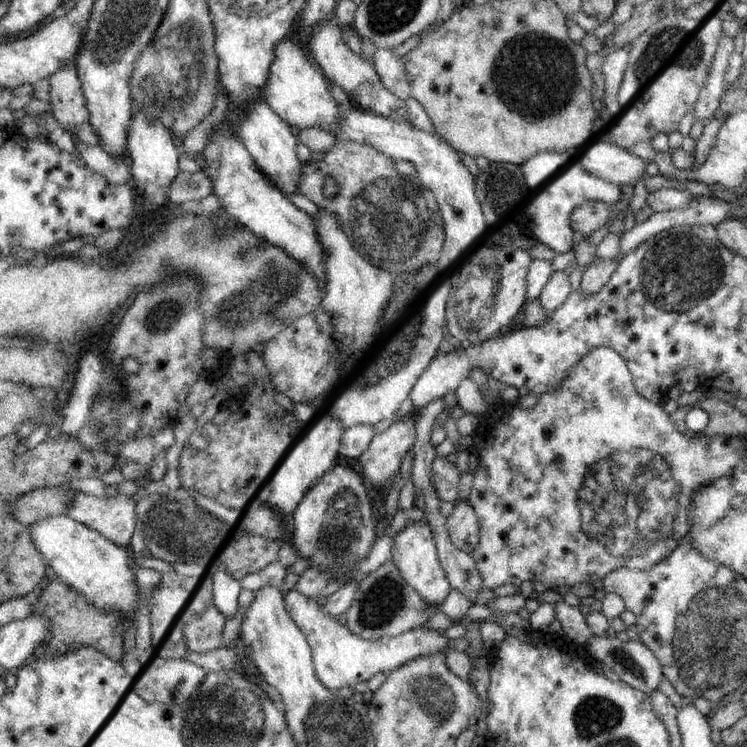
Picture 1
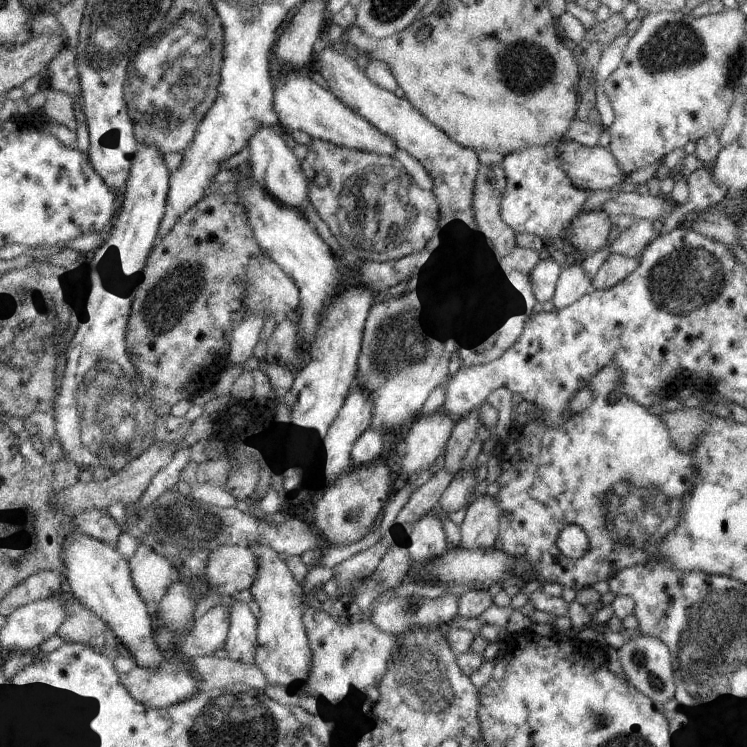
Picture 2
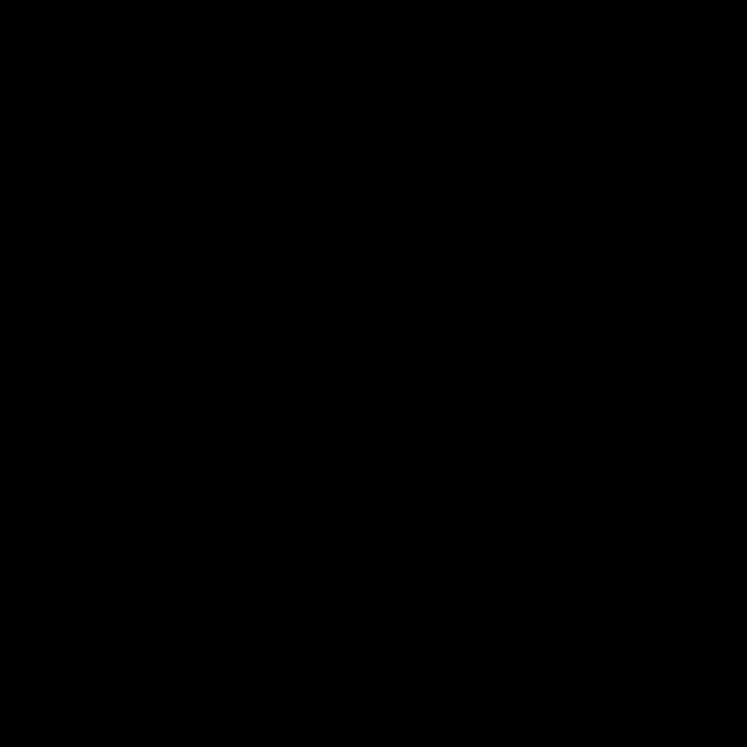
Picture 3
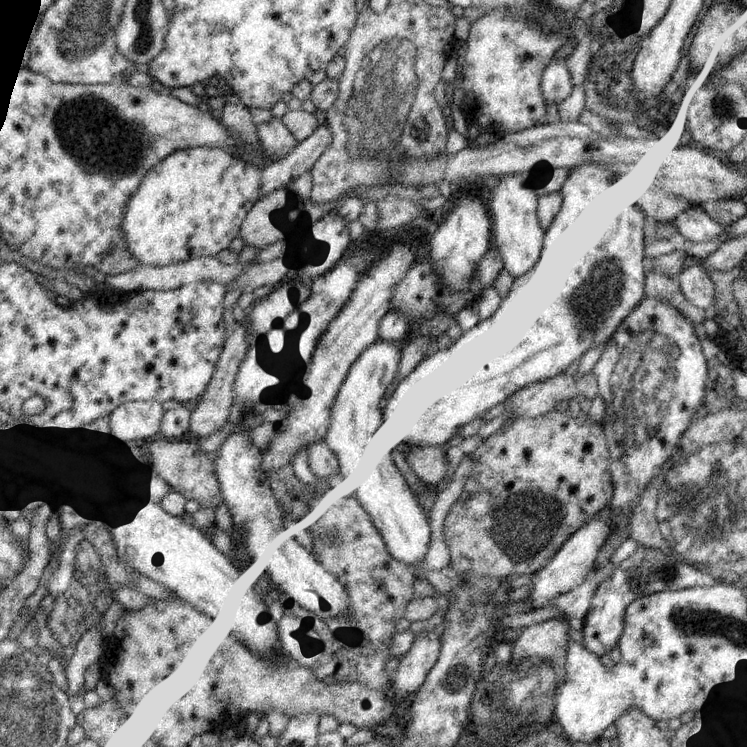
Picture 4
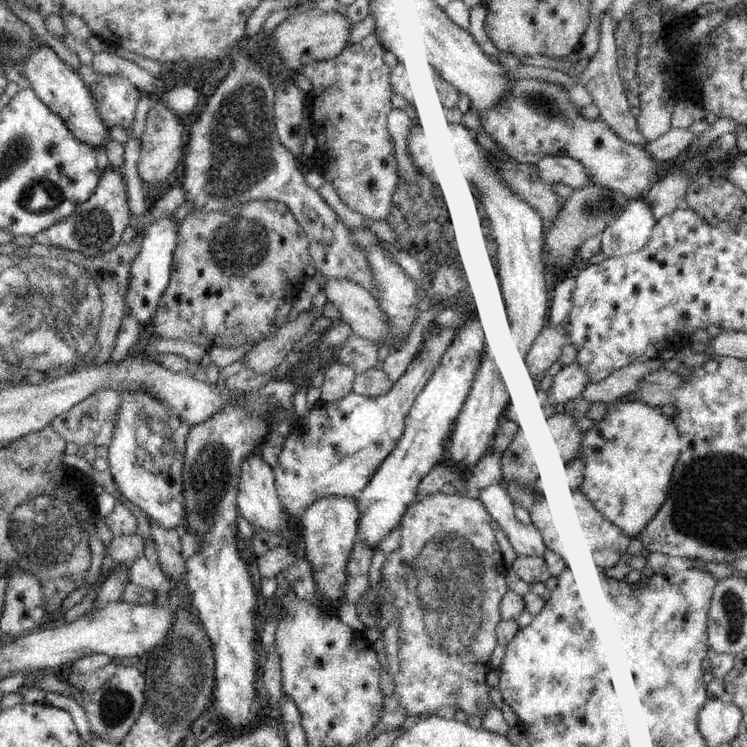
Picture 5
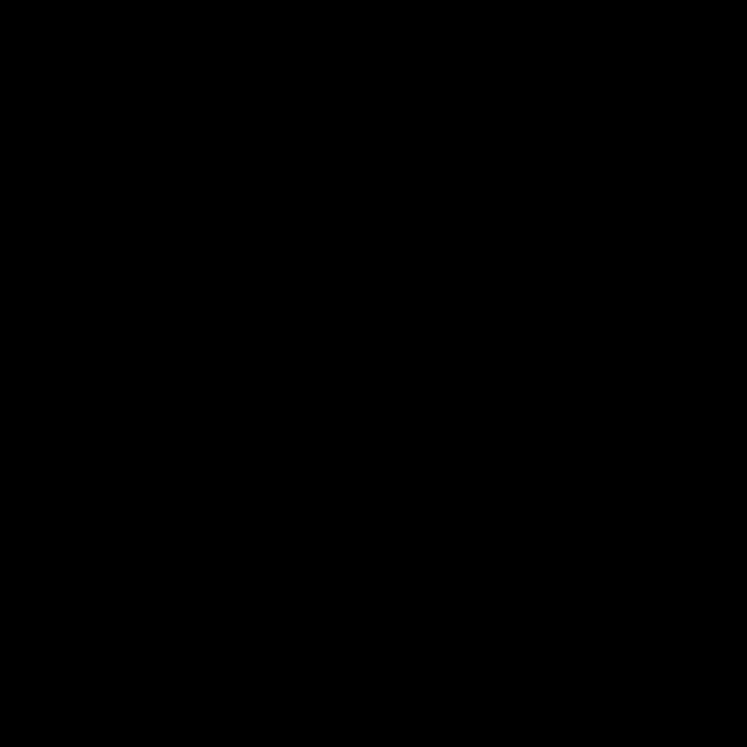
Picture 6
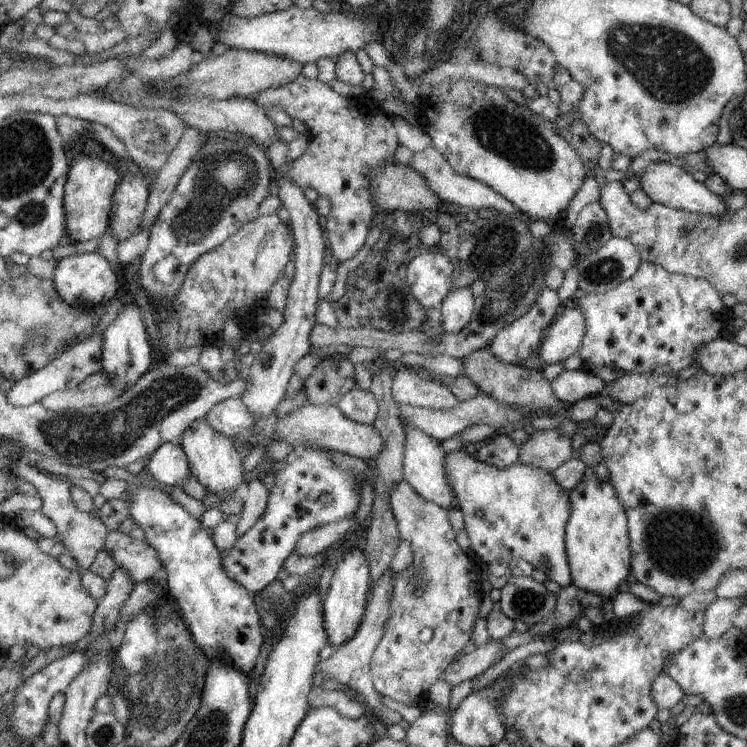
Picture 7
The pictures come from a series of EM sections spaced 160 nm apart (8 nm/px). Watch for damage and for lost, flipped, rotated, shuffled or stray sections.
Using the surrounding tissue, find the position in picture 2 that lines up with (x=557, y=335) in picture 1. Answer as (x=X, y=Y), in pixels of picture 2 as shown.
(x=567, y=344)

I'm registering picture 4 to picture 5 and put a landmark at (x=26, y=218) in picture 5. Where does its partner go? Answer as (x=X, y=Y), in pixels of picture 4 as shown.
(x=705, y=598)

